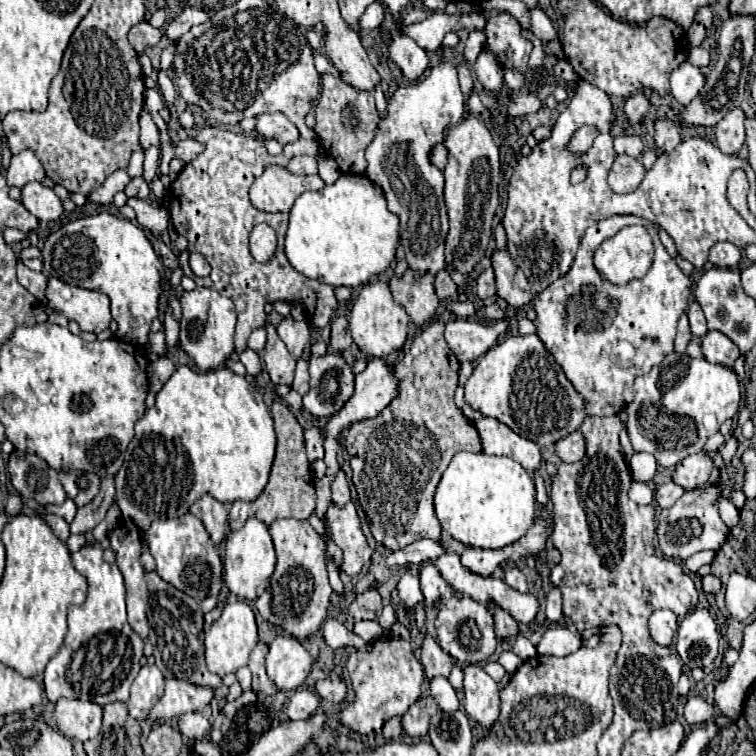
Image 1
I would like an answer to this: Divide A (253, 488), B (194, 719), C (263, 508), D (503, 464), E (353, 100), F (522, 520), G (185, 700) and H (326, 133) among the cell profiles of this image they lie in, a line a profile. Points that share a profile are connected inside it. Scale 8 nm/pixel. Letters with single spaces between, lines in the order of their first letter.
A
B
C
D F
E H
G

